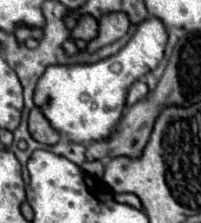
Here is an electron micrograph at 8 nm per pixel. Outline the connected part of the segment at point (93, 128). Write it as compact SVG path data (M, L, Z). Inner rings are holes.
M153 18L141 22L131 40L115 56L93 64L51 64L49 68L45 68L35 86L33 102L51 122L51 126L69 142L89 144L93 140L107 140L121 120L121 114L127 104L129 86L149 72L147 62L159 64L159 60L163 58L165 42L167 30L161 20ZM113 66L119 68L113 70Z

